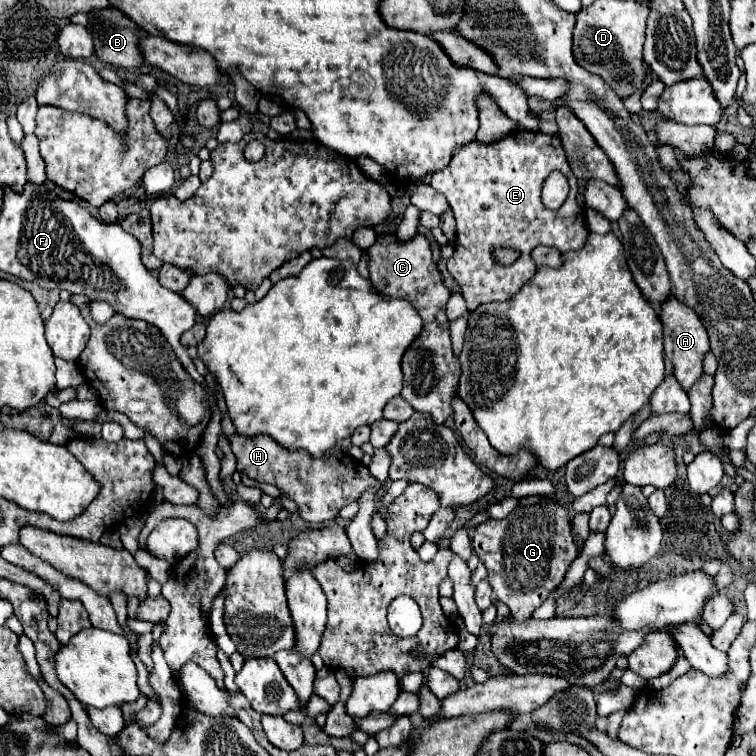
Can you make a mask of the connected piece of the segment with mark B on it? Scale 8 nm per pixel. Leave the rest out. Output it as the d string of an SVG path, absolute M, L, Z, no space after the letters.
M110 6L106 10L96 10L96 12L78 12L70 16L70 22L82 24L88 30L88 34L94 40L94 52L102 62L112 64L116 68L140 68L144 64L144 58L140 52L142 30L124 12Z

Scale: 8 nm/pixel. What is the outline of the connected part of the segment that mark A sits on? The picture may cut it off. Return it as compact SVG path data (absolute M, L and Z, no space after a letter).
M670 296L662 302L662 314L660 314L662 326L664 326L664 354L674 366L674 376L678 378L680 386L688 390L700 376L702 376L702 358L710 350L708 332L698 318L698 314L688 308L684 302L680 302L676 296Z

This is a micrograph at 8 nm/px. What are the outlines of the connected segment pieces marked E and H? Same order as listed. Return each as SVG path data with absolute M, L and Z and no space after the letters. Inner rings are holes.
M518 130L518 132L510 132L506 138L502 138L498 142L492 142L492 144L470 142L452 156L452 160L446 168L434 172L430 184L432 184L434 190L438 190L446 196L446 200L448 200L452 212L454 212L454 218L456 218L454 256L448 260L448 272L458 282L460 294L466 300L468 312L474 312L480 304L510 300L538 270L538 266L534 264L534 260L530 256L530 252L536 246L554 246L562 252L580 250L584 246L588 234L590 234L588 226L586 226L584 210L576 204L576 194L578 194L576 176L572 174L572 170L566 162L566 154L564 154L564 148L562 148L558 136ZM554 170L562 172L568 178L570 194L558 210L548 210L548 208L544 208L544 204L540 200L540 190L542 190L542 182ZM494 244L516 248L522 254L512 266L500 266L492 258L492 246Z
M232 434L228 442L236 456L236 470L256 482L268 482L284 490L284 494L298 504L300 516L306 522L334 520L340 508L358 500L358 496L366 488L374 486L378 492L382 490L382 484L370 474L370 470L342 450L332 450L320 458L314 458L304 450L286 450L266 434L260 436Z

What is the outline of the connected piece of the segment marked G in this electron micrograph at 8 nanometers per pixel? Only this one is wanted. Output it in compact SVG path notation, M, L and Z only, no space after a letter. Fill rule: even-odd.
M526 496L504 520L490 520L472 534L472 548L488 570L494 596L510 608L516 620L526 620L562 582L568 566L578 556L570 532L570 514L538 496Z

